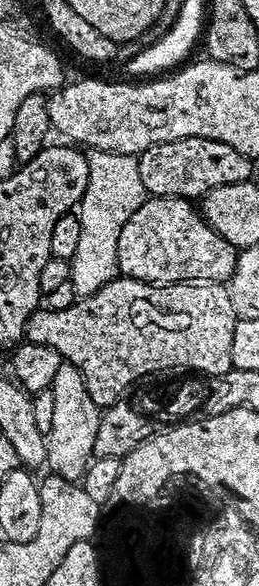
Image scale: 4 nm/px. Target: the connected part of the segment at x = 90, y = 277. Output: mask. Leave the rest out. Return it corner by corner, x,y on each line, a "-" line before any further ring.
94,149
88,154
88,158
89,182
79,206
79,248
75,250
69,266
69,281
79,295
99,291
99,287
111,283
119,276
119,233
123,231
127,219
131,219
131,215
135,215
135,211
139,211
139,207
147,199
134,154
108,153

